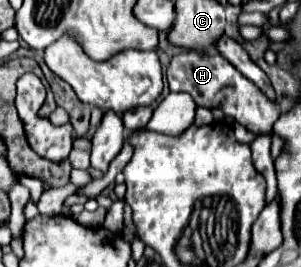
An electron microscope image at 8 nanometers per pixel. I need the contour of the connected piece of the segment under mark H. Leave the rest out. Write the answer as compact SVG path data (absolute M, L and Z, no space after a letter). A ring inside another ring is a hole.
M182 51L182 53L174 55L168 65L168 83L170 83L170 91L190 93L200 107L208 107L208 109L218 107L228 117L234 117L238 123L242 123L246 129L250 129L258 135L250 143L252 161L254 161L254 167L266 177L266 183L268 183L266 199L272 201L278 193L274 159L270 157L272 123L280 117L276 101L270 101L250 79L242 77L242 73L238 73L238 69L234 69L234 65L230 65L230 61L226 61L218 51L210 51L210 53Z

